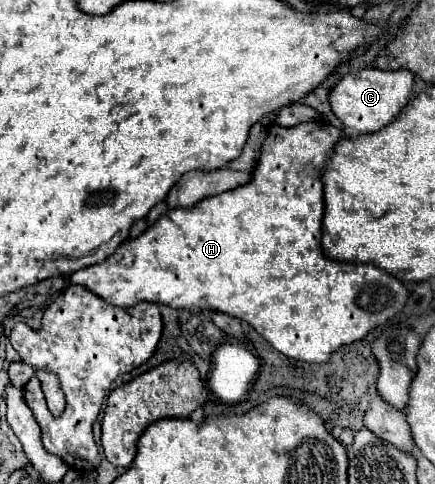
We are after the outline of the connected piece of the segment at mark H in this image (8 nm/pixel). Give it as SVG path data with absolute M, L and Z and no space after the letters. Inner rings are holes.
M308 121L302 125L294 125L294 127L280 127L274 125L260 149L260 159L254 171L254 177L250 183L236 187L232 191L214 195L204 199L202 203L198 201L198 205L186 207L186 209L170 209L166 215L162 215L154 225L150 225L142 235L138 235L136 239L126 239L122 245L118 245L118 249L106 257L106 261L96 263L92 267L80 269L76 273L72 273L72 283L74 285L82 285L88 287L94 295L102 297L106 303L112 303L114 307L134 307L138 301L148 301L148 303L162 303L168 305L172 309L188 309L192 315L198 315L206 309L210 311L218 311L236 319L246 321L248 325L252 325L276 351L280 351L282 355L290 357L290 359L298 359L298 361L306 361L306 363L326 363L330 359L330 355L348 343L354 343L362 337L366 337L372 329L376 329L378 325L386 323L388 319L392 319L406 303L408 299L408 291L406 287L392 277L390 273L384 273L382 269L374 267L374 265L350 265L350 263L340 263L340 261L332 261L328 257L324 257L322 247L320 247L320 237L322 237L322 213L324 213L324 203L322 203L322 183L320 183L320 171L324 169L324 157L328 159L334 145L340 141L344 133L332 125L324 125L324 121ZM366 293L370 305L366 309L362 309L358 305L358 297Z

